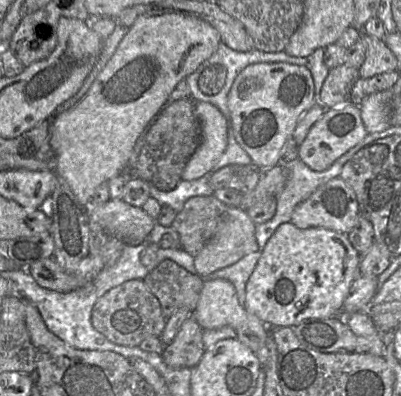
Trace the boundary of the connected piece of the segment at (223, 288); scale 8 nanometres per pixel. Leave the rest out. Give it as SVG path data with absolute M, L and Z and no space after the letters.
M225 279L203 282L197 306L191 313L203 330L218 329L224 326L233 328L237 334L236 338L255 354L264 346L269 333L267 324L256 315L249 313L239 303L234 285Z

